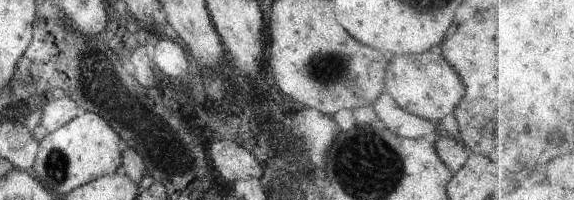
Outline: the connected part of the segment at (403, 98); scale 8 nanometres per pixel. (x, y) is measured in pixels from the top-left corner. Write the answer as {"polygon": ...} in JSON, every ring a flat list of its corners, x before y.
{"polygon":[[431,52,423,54,395,55,385,73,385,90,397,105,417,117,439,123,459,105,464,93,460,76,442,56]]}

